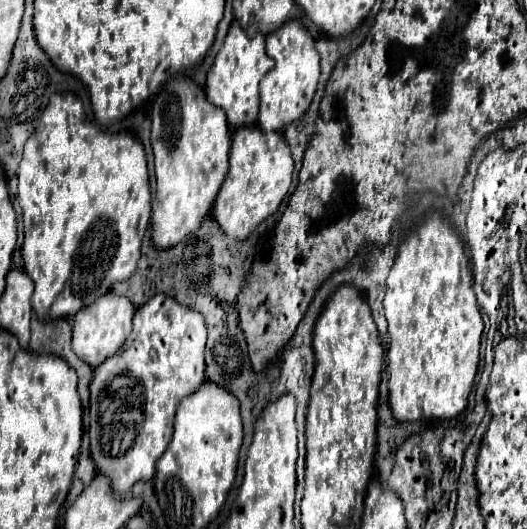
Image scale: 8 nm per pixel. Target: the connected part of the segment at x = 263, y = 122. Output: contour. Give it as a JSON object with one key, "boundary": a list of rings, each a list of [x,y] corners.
{"boundary":[[[287,19],[279,29],[267,35],[267,55],[275,61],[273,69],[261,79],[261,105],[257,125],[263,131],[283,131],[291,121],[297,121],[309,107],[317,89],[321,65],[315,43],[299,19]]]}

